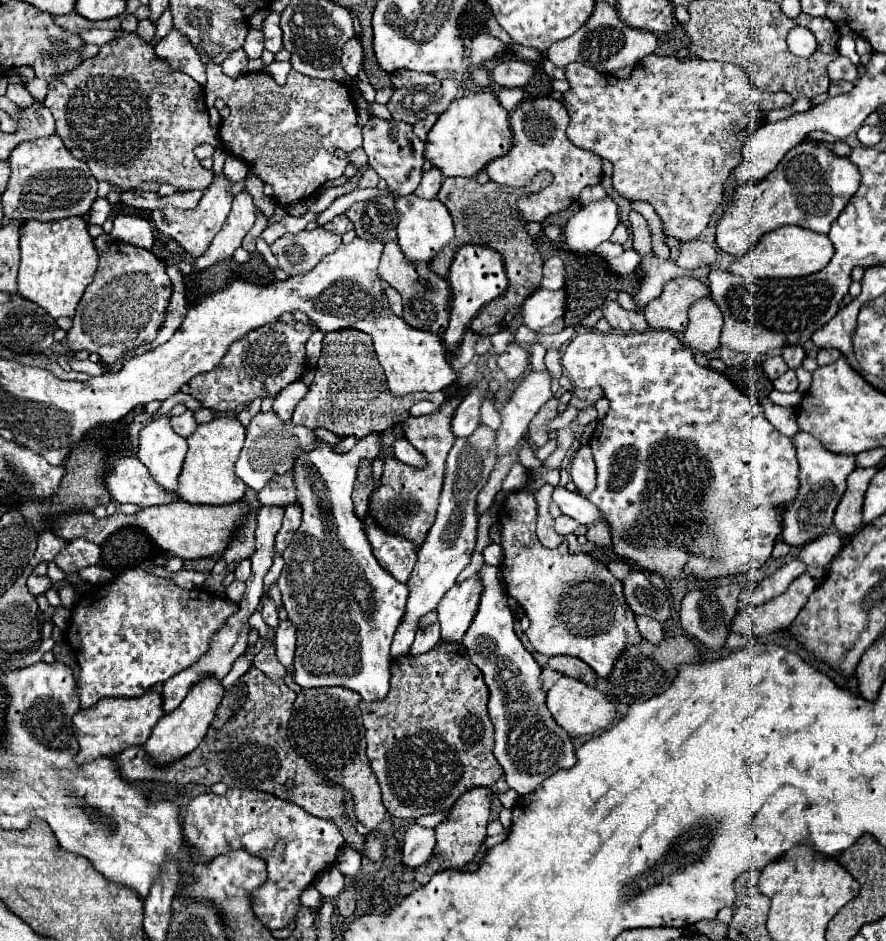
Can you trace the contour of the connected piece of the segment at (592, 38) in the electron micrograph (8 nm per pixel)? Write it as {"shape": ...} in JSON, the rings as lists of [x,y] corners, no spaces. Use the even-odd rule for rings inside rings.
{"shape":[[[596,2],[594,12],[590,14],[588,22],[580,26],[580,30],[560,42],[554,42],[546,50],[546,58],[554,66],[568,66],[570,62],[580,62],[584,66],[590,66],[598,72],[614,72],[624,66],[634,66],[638,64],[644,56],[652,54],[656,50],[656,36],[652,32],[640,32],[630,26],[626,26],[620,18],[614,6],[608,2]]]}

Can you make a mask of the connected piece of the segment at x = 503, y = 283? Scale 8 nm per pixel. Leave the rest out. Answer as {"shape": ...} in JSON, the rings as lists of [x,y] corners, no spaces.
{"shape":[[[464,244],[454,254],[454,262],[452,262],[450,272],[448,272],[448,284],[452,288],[454,300],[452,300],[452,308],[450,308],[450,324],[448,324],[442,340],[448,346],[448,350],[454,352],[456,344],[462,340],[464,330],[468,328],[470,320],[478,314],[478,310],[486,302],[492,302],[494,298],[502,296],[502,292],[506,290],[508,278],[506,278],[504,260],[496,250],[492,250],[488,246],[484,246],[484,250],[482,250],[480,246]]]}

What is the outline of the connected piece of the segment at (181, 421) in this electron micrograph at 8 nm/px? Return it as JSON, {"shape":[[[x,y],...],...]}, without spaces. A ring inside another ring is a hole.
{"shape":[[[186,410],[182,416],[174,416],[172,424],[174,424],[174,430],[184,438],[188,438],[198,428],[198,422],[196,422],[192,410]]]}

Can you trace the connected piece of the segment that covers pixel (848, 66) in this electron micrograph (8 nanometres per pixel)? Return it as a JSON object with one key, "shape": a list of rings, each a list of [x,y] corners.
{"shape":[[[838,56],[836,62],[832,62],[832,66],[828,66],[828,74],[830,80],[848,80],[848,82],[856,82],[860,78],[858,74],[858,66],[854,66],[848,58]]]}

